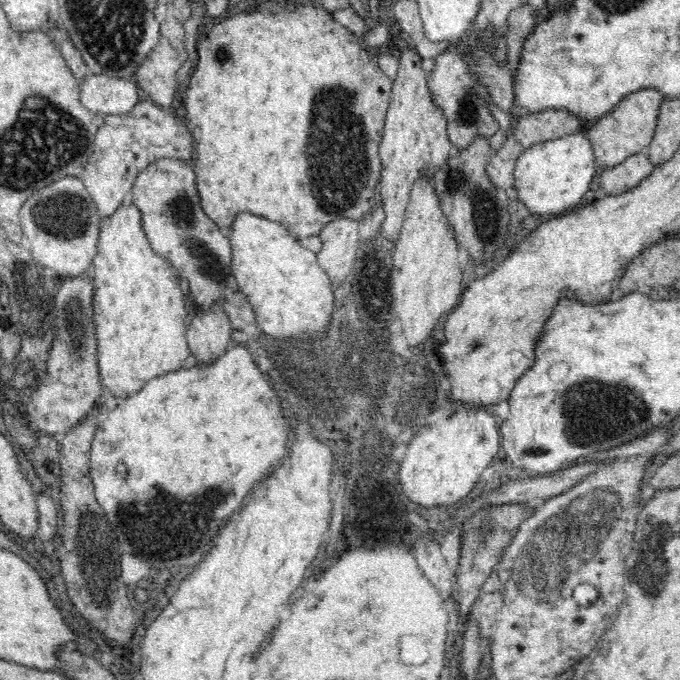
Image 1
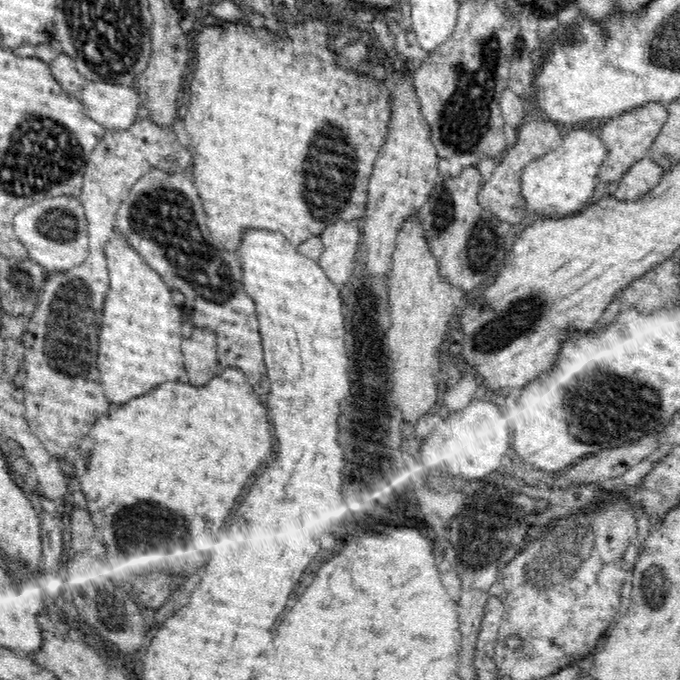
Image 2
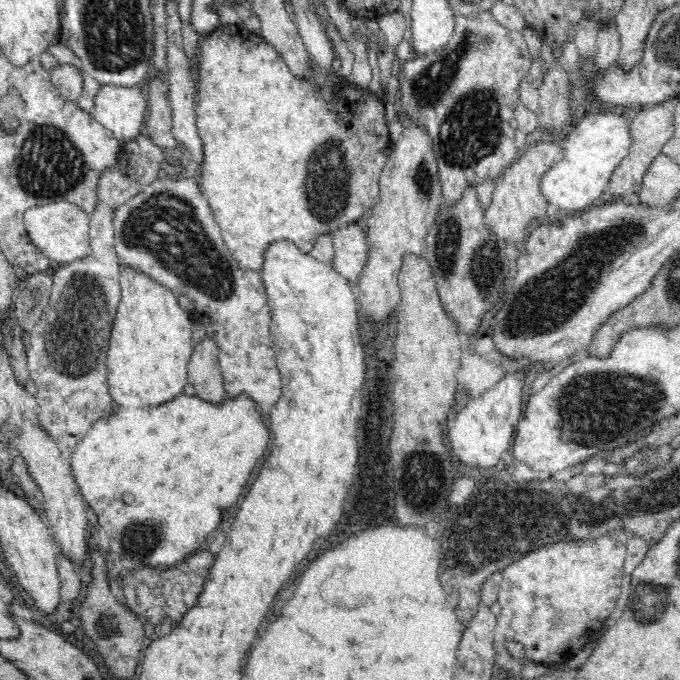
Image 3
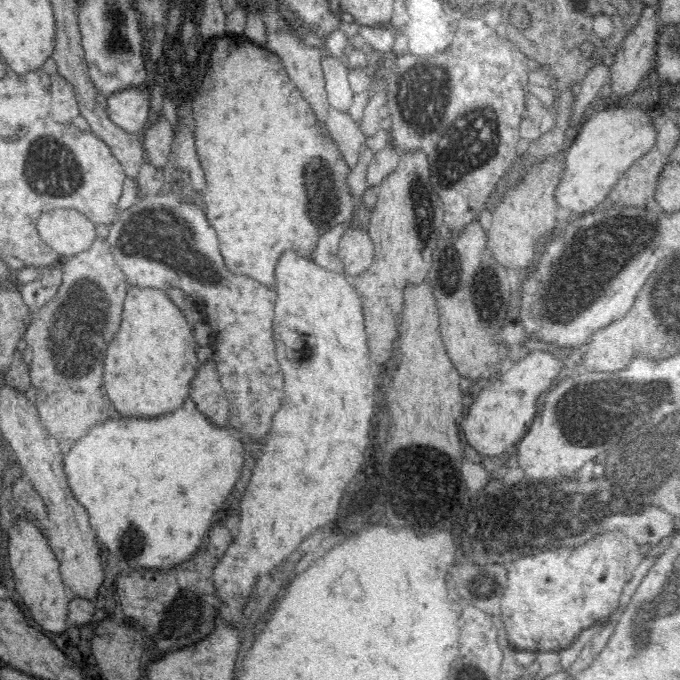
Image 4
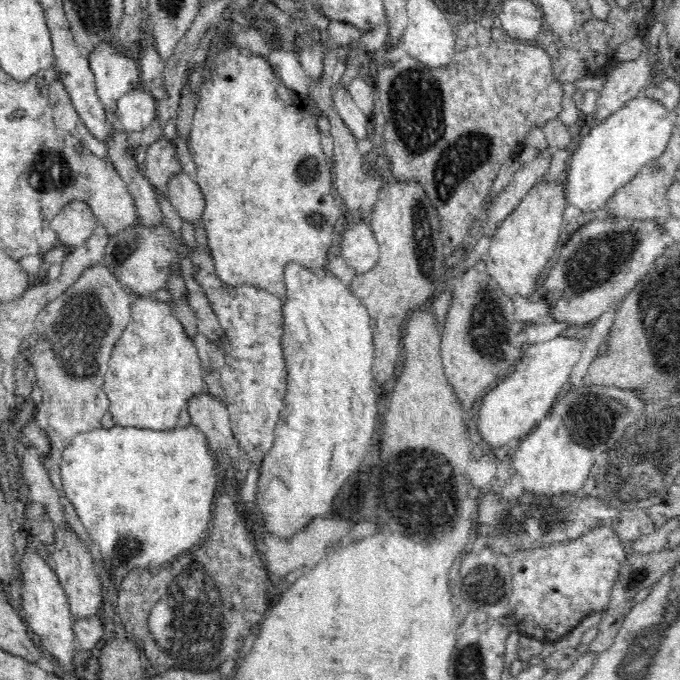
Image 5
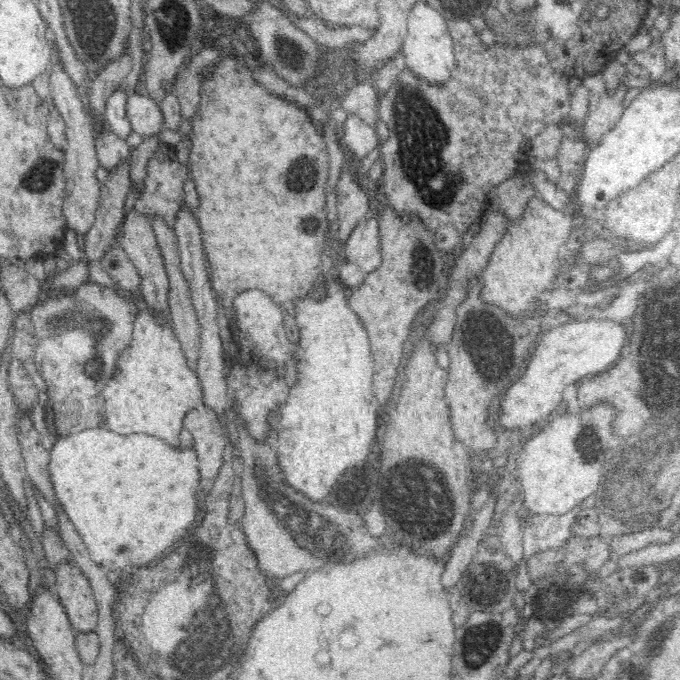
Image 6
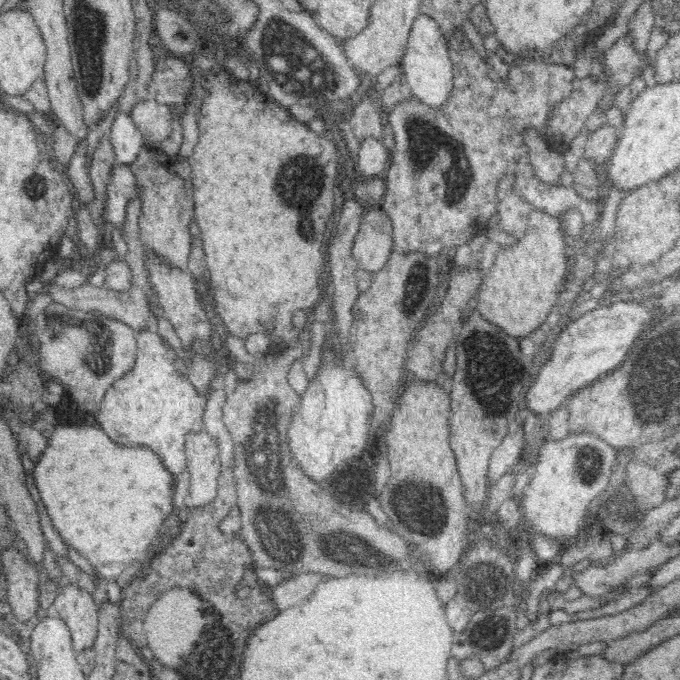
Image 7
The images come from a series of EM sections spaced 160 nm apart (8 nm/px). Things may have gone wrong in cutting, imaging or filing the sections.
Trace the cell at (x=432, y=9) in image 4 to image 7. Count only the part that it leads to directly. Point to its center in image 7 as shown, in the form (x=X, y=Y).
(x=426, y=65)

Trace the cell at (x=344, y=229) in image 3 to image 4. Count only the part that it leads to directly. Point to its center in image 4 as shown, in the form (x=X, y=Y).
(x=357, y=250)

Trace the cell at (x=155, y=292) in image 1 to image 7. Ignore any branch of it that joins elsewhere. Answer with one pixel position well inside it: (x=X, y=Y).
(x=154, y=407)

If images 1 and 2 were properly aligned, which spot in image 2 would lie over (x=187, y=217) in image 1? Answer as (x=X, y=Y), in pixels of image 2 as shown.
(x=181, y=219)

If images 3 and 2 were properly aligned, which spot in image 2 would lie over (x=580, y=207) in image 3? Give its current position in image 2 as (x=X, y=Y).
(x=574, y=209)

